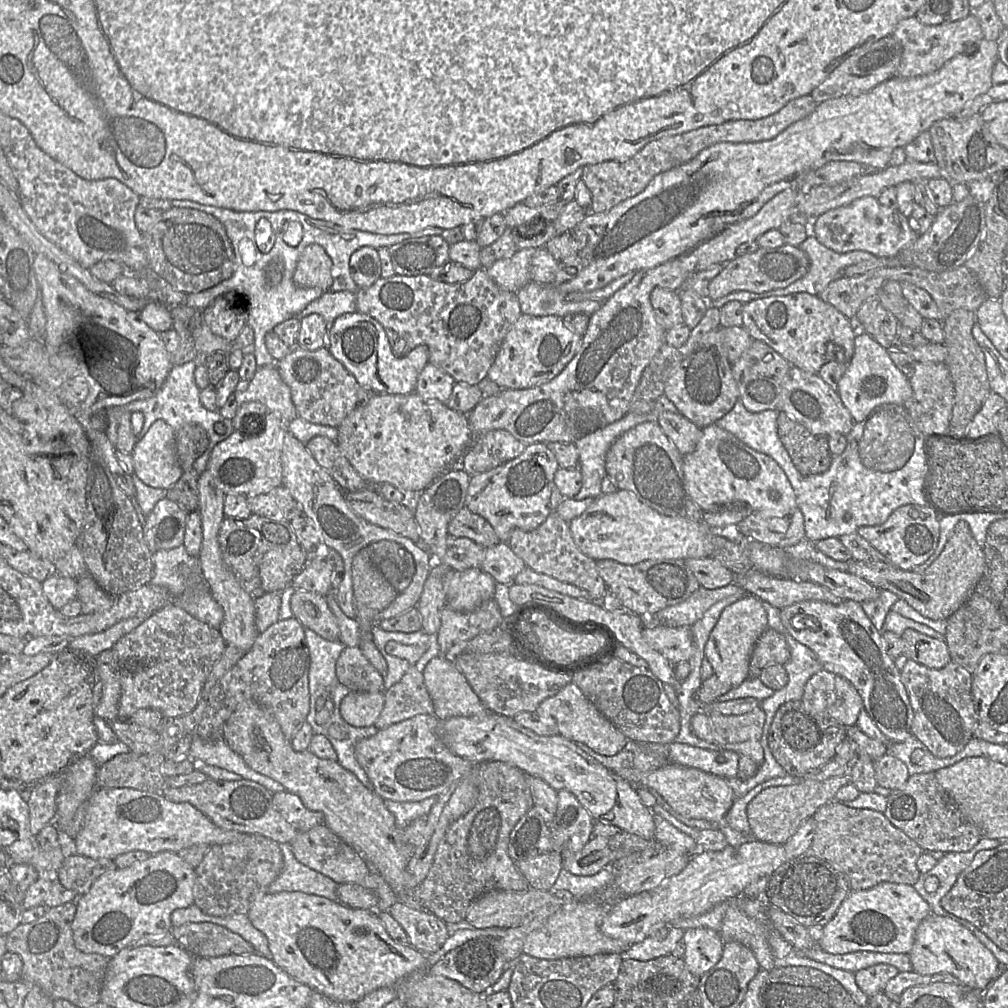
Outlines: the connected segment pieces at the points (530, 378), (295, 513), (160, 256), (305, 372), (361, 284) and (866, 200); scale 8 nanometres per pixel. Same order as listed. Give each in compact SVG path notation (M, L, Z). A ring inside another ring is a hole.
M522 314L505 336L487 373L487 379L502 389L528 389L556 377L572 360L581 343L575 333L558 316Z
M283 485L268 493L247 496L252 513L273 519L292 519L303 515L301 506Z
M171 207L142 235L148 267L187 295L216 286L235 271L235 254L224 225L203 211Z
M295 345L284 358L275 362L275 366L282 380L290 388L297 417L314 424L338 428L356 407L366 402L373 394L379 394L360 386L326 346L310 351Z
M370 246L358 248L349 260L351 276L359 288L368 288L381 277L378 251Z
M864 196L849 204L830 209L812 220L809 226L810 233L818 242L835 252L863 250L876 257L894 256L920 236L910 228L908 217L896 208L880 204L875 196Z

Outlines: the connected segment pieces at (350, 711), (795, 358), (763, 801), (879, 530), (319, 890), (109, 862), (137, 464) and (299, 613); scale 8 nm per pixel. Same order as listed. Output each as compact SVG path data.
M352 692L340 703L340 714L351 726L368 727L375 724L384 706L384 693Z
M805 292L771 296L745 303L742 326L749 332L753 340L763 341L785 358L791 366L796 366L811 374L817 374L824 364L831 361L848 364L854 354L855 337L859 331L854 320L844 316L818 295Z
M848 774L823 781L803 780L790 786L770 787L761 791L747 806L751 836L760 842L783 845L799 826L827 802L833 801L840 787L850 783Z
M913 504L904 505L894 510L883 524L875 525L875 526L862 526L857 529L856 533L862 538L864 538L872 547L874 547L877 551L879 551L883 556L885 556L893 566L905 571L914 571L914 568L916 566L924 563L932 555L932 553L934 552L937 546L938 539L939 539L939 517L940 515L944 515L944 514L939 514L938 511L939 509L932 504L931 506L930 505L919 506Z
M279 844L283 855L283 868L267 891L301 891L315 894L331 900L337 899L338 883L305 865L294 856L290 844Z
M78 854L65 857L55 878L67 889L83 895L89 891L92 884L104 873L115 870L113 859L92 859Z
M162 419L152 424L145 436L136 443L131 455L135 475L150 487L169 490L184 473L176 455L175 431Z
M296 589L290 599L293 616L303 627L310 628L328 641L340 640L337 619L325 596L308 590Z

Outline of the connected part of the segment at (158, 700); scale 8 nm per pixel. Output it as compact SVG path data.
M171 602L124 635L111 649L120 675L118 718L128 720L140 708L153 708L166 718L191 712L226 642L219 630L200 622Z

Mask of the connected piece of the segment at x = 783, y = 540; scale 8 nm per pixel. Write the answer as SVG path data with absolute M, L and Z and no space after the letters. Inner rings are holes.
M798 508L784 517L763 517L751 513L736 526L742 535L782 549L806 539L804 518Z

